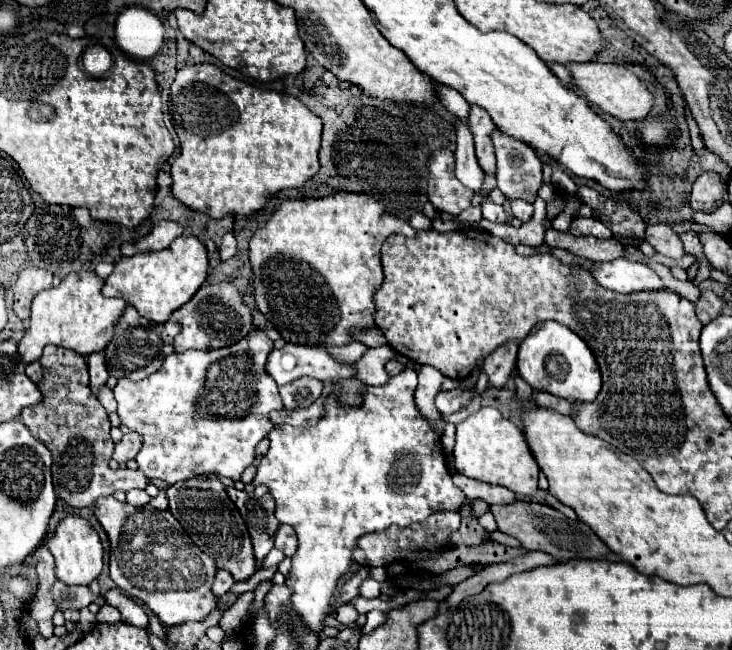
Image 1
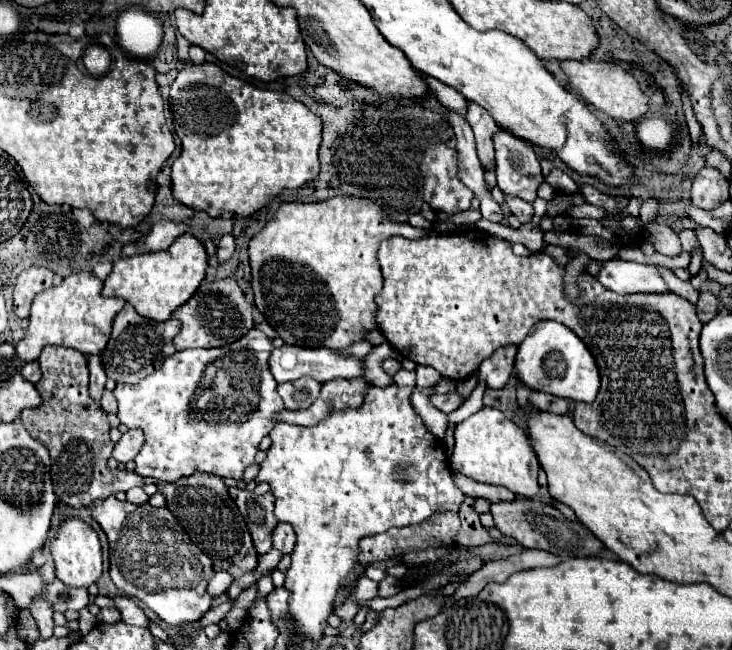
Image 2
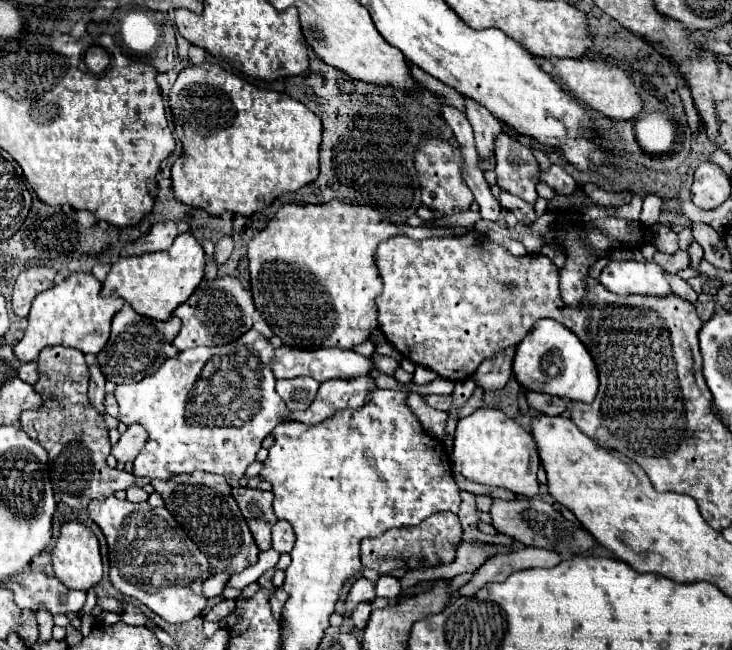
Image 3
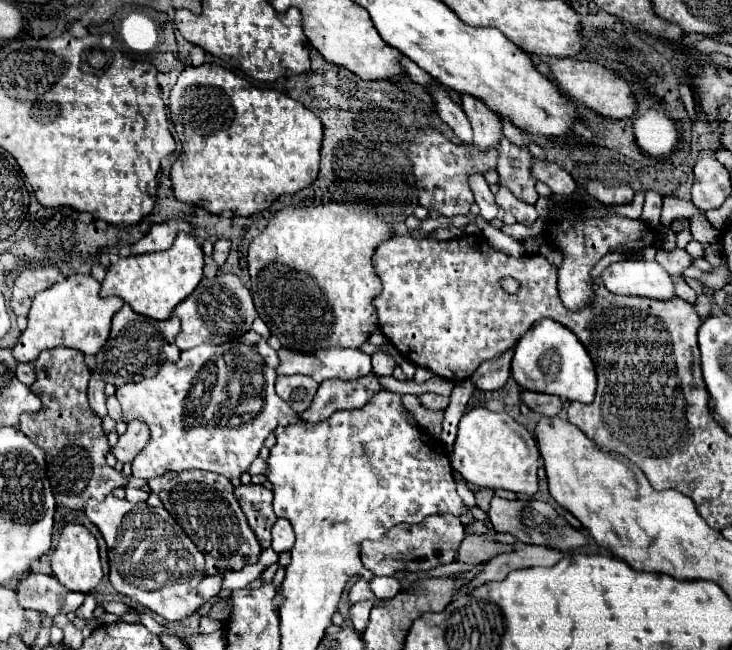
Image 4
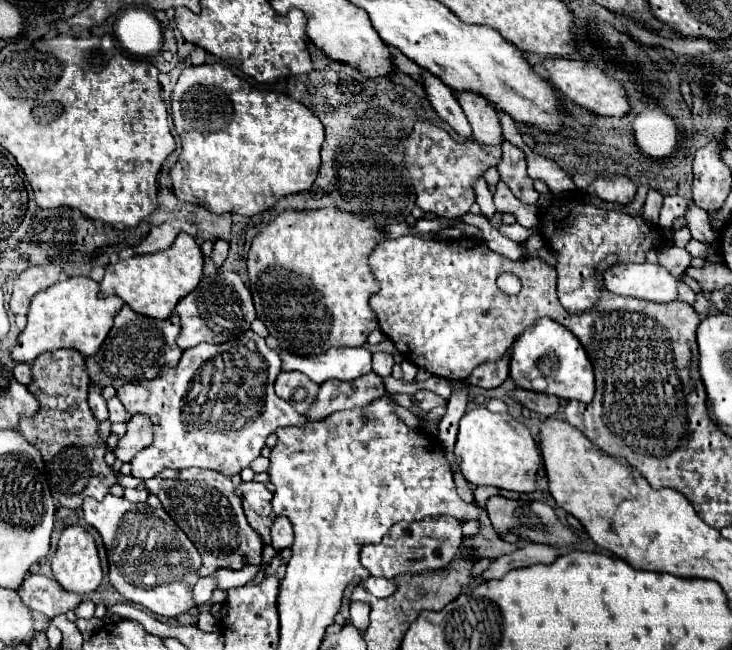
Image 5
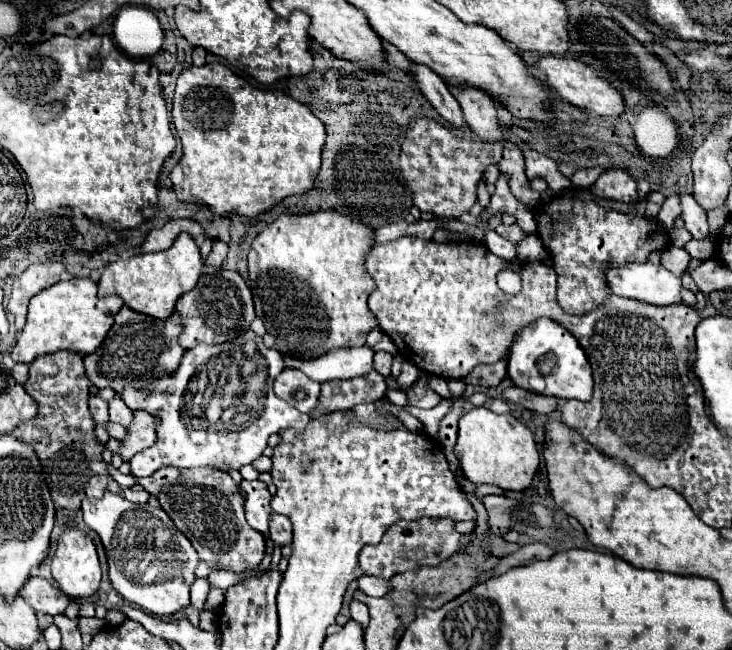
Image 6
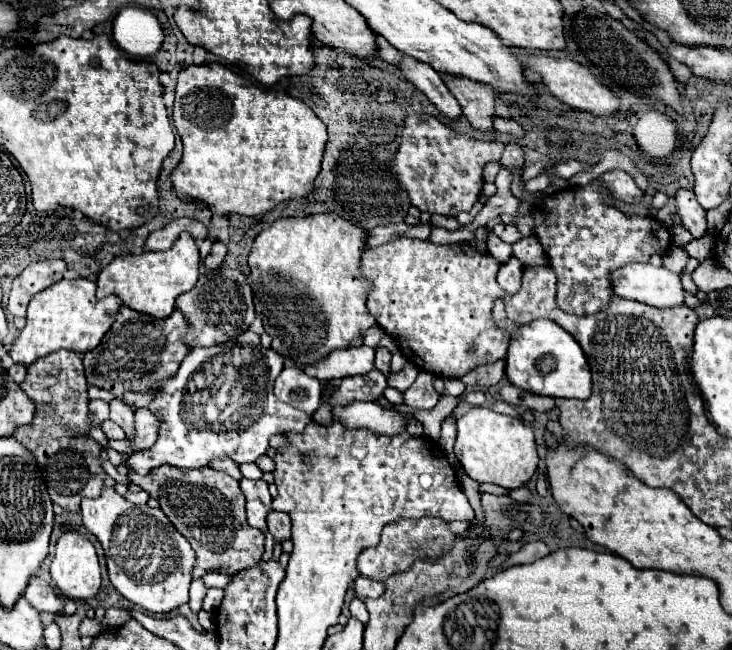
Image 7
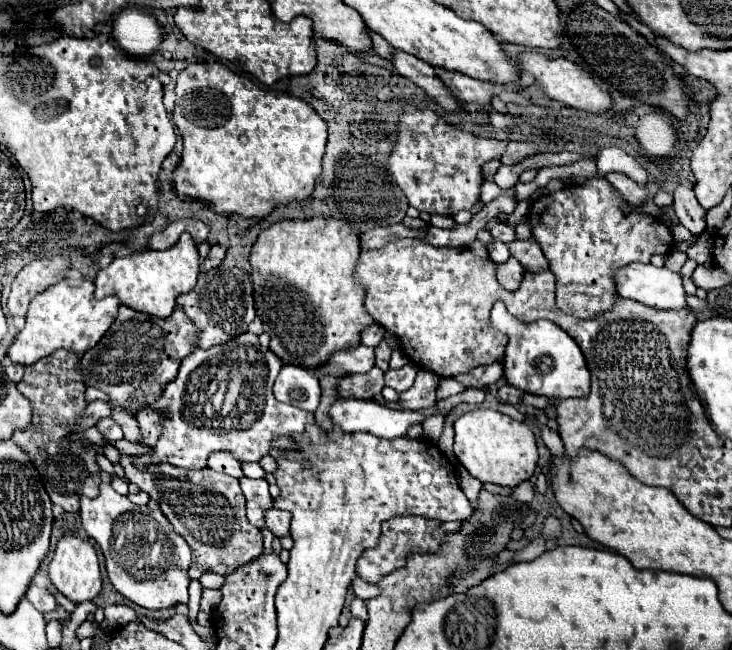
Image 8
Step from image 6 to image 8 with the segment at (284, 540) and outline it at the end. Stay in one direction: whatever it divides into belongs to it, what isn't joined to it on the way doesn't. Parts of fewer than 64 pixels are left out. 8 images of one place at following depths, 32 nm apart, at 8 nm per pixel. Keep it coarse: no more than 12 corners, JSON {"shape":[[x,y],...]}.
{"shape":[[268,508],[266,528],[278,538],[290,530],[290,512]]}

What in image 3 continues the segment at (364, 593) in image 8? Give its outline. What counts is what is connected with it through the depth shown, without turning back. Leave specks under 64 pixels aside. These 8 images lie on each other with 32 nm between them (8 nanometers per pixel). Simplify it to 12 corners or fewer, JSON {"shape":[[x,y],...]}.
{"shape":[[380,576],[374,582],[376,596],[396,598],[400,580],[394,576]]}

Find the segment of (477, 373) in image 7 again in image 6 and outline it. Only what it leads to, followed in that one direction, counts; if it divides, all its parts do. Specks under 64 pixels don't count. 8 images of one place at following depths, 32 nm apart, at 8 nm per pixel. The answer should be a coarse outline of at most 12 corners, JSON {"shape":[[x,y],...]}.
{"shape":[[506,358],[482,364],[464,378],[466,384],[498,386],[506,376]]}

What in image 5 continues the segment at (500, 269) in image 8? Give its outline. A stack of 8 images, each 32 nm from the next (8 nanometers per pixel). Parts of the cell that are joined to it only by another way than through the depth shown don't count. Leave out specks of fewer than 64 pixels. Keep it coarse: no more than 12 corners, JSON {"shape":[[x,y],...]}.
{"shape":[[500,274],[497,285],[506,294],[520,292],[518,276]]}

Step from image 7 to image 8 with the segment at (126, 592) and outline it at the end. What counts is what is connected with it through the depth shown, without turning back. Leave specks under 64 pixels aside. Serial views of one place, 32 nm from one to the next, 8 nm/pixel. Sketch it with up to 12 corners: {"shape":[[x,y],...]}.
{"shape":[[102,482],[80,500],[112,586],[188,604],[192,550],[160,510]]}

